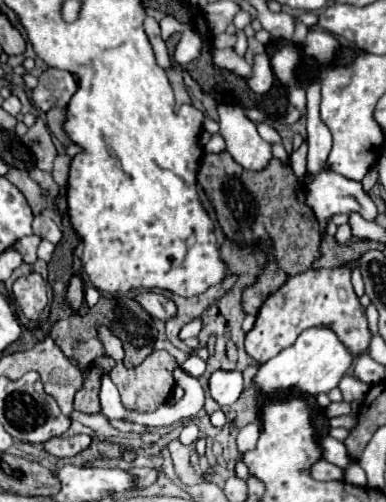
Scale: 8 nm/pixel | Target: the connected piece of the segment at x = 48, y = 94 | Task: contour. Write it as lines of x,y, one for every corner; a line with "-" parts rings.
49,67
41,73
39,85
31,89
31,101
39,111
47,113
51,107
65,107
77,87
79,83
73,73

